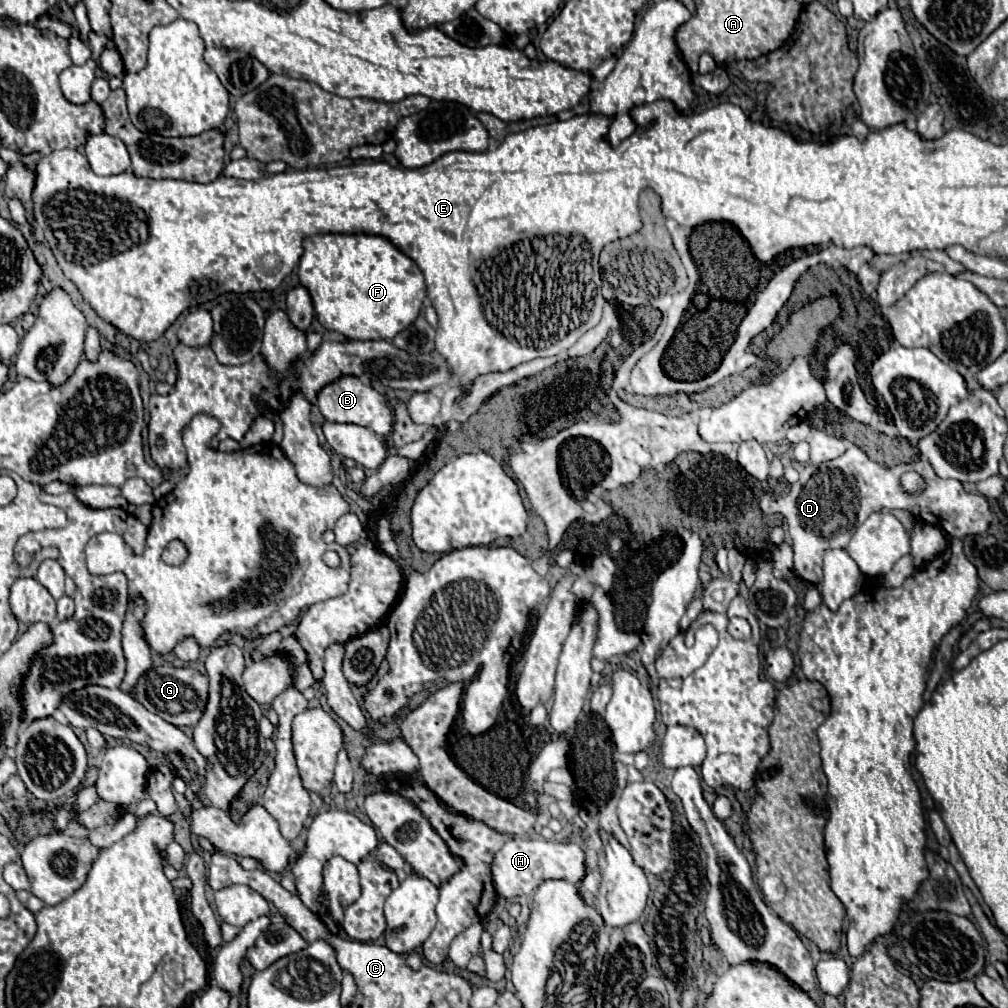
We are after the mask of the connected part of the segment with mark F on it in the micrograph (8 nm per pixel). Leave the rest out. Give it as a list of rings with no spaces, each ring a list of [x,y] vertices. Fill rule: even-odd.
[[[318,234],[306,238],[302,248],[304,254],[298,264],[298,280],[310,292],[316,318],[326,330],[340,332],[350,340],[392,340],[420,314],[420,306],[426,298],[424,276],[390,240],[368,234]]]

